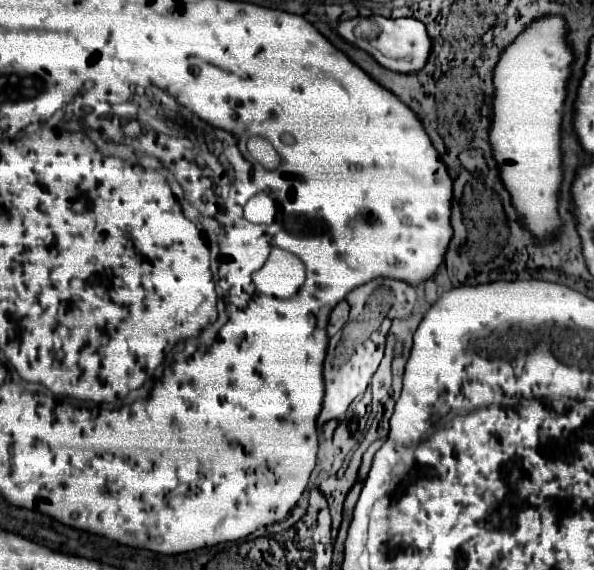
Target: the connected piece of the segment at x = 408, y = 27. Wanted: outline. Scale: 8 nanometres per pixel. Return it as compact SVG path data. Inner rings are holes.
M370 16L370 18L352 18L348 22L338 22L334 26L342 38L352 42L354 46L366 50L370 56L376 58L384 68L410 74L418 72L426 66L428 56L432 52L432 40L428 38L428 30L422 22L414 18L384 18L384 16Z

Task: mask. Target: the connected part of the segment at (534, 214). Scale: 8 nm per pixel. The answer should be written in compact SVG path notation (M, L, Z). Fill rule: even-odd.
M542 18L536 20L524 34L520 34L500 56L494 70L494 122L490 128L490 144L494 148L494 156L500 164L500 176L504 186L512 196L512 204L524 216L524 226L544 238L546 234L556 234L560 228L558 218L558 188L562 180L560 170L560 122L562 122L562 104L566 98L566 80L570 76L572 50L564 42L564 20L562 18Z

